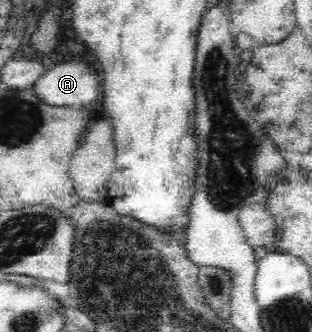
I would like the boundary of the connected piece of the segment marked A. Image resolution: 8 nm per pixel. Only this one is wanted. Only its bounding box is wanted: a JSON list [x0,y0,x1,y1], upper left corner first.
[34,59,101,107]

